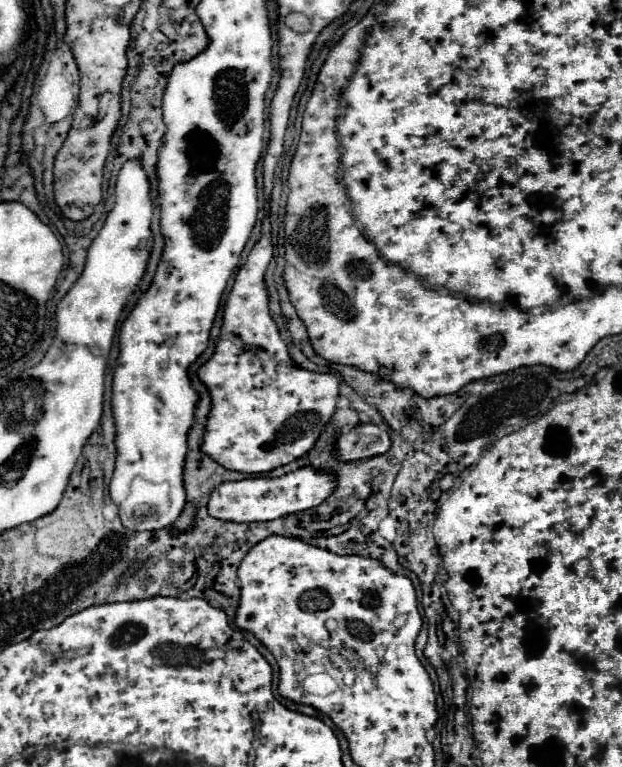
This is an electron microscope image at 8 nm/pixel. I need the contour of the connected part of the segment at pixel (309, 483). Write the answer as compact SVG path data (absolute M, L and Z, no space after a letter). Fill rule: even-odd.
M299 468L281 478L249 478L241 482L223 482L213 490L207 502L209 516L225 522L251 522L251 520L275 520L291 512L309 510L319 506L335 488L333 474L317 474L313 468Z

